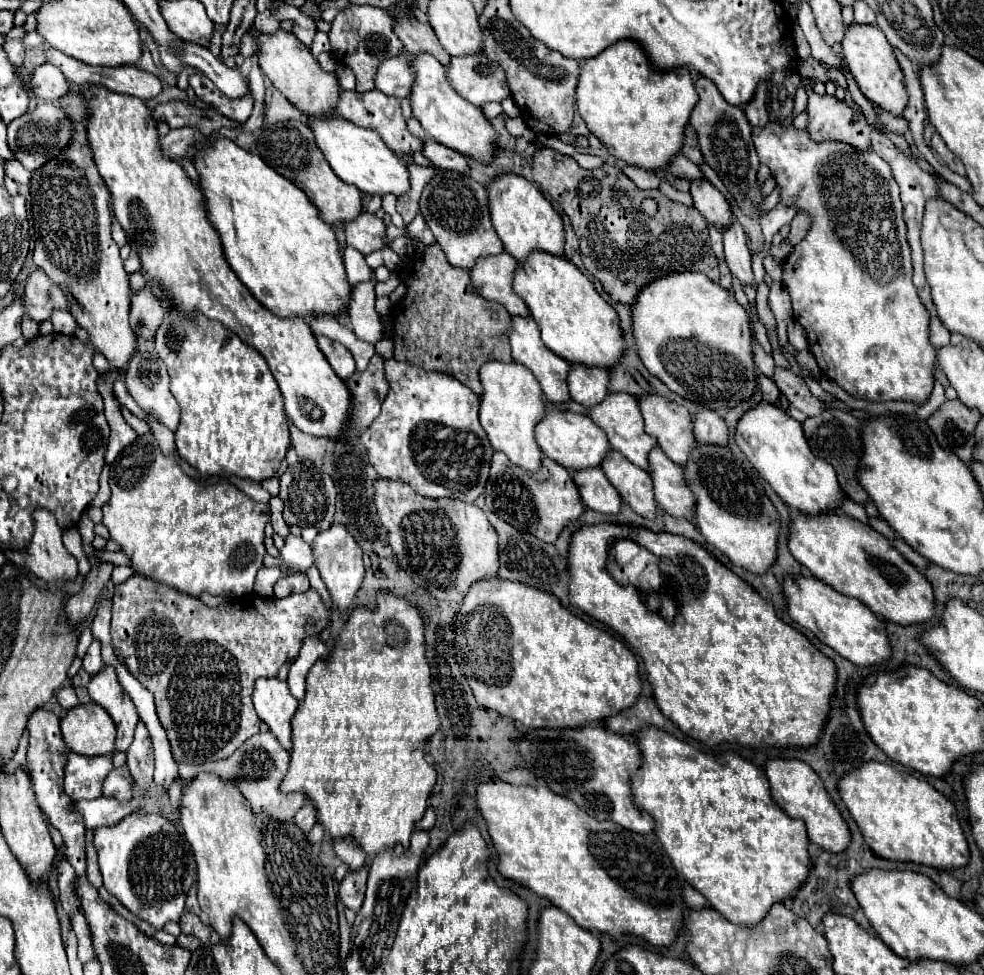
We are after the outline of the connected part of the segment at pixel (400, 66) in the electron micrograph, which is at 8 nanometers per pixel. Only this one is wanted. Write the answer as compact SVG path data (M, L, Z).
M404 55L384 59L376 69L374 87L386 95L394 95L396 99L404 99L410 93L410 85L414 81L414 71L410 69Z

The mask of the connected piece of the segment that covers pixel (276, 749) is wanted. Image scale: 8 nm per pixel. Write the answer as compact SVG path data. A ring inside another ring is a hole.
M268 731L268 733L256 733L254 737L246 739L246 743L242 743L238 747L238 751L234 751L234 755L226 757L226 759L218 759L214 763L202 763L202 765L186 765L186 763L178 763L180 769L180 777L184 779L184 783L190 783L198 773L206 771L206 773L216 773L222 777L222 781L226 783L234 783L242 797L250 801L252 811L256 815L266 815L274 821L292 821L294 815L298 813L298 809L304 805L304 795L300 793L290 793L290 795L282 795L278 791L280 781L284 779L286 771L288 771L288 761L290 755L286 749L282 749L276 741L276 737Z

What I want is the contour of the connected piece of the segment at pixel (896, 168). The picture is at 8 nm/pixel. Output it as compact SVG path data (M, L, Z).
M874 133L874 135L872 135L872 149L892 167L892 175L894 175L894 179L896 179L898 185L900 185L900 197L902 197L902 203L904 203L904 221L906 221L906 227L908 227L908 243L910 243L910 249L912 249L912 263L914 263L914 285L916 285L918 297L922 299L922 303L924 303L924 307L928 309L928 313L934 315L936 309L934 309L934 303L932 303L932 299L930 299L930 289L928 289L928 285L926 285L926 277L924 277L924 269L922 269L920 227L922 227L922 213L924 213L926 201L938 195L936 181L934 181L934 177L930 177L926 171L922 171L922 169L918 167L916 159L914 159L912 155L902 153L888 137Z

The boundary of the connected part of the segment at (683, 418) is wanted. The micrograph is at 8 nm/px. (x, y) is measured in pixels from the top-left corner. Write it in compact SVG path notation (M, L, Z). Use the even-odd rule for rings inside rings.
M642 395L638 397L638 407L642 411L644 421L644 431L656 439L660 449L678 465L684 465L688 459L688 453L696 445L694 435L692 435L692 423L690 423L690 413L684 405L668 401L660 395Z

